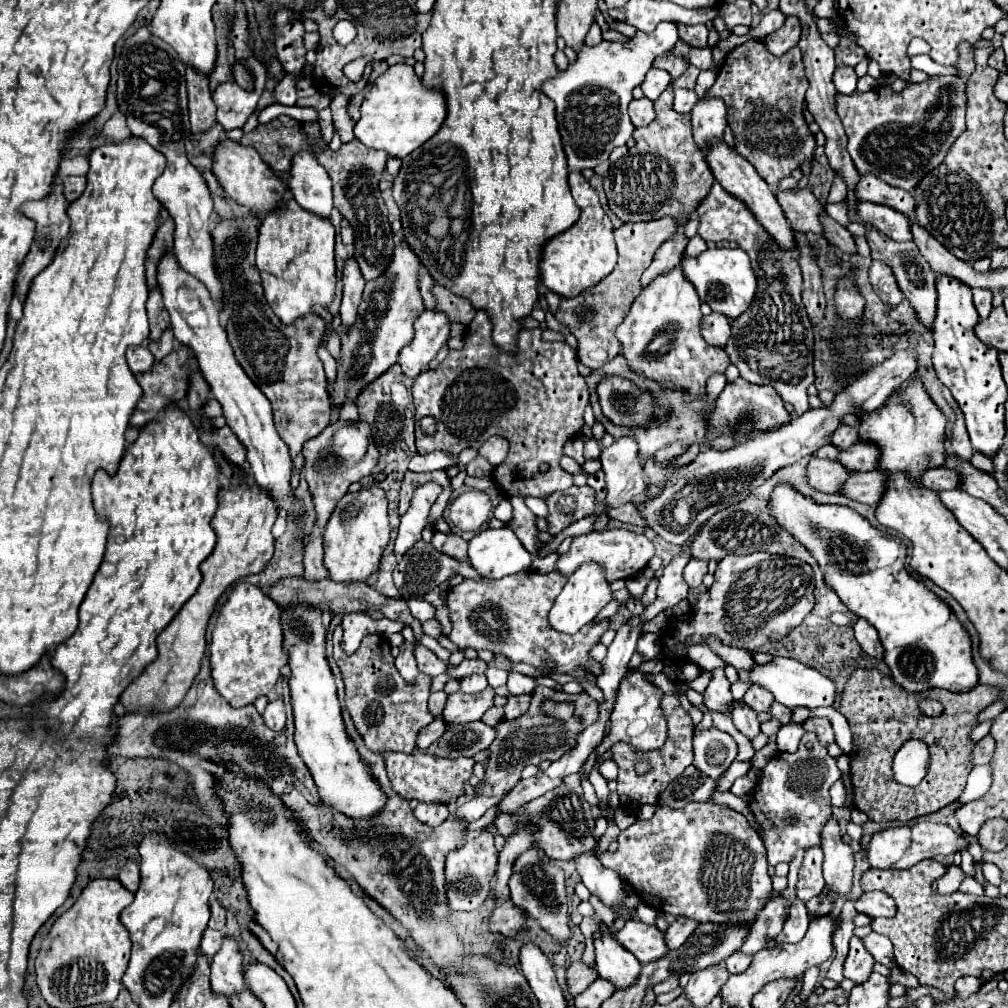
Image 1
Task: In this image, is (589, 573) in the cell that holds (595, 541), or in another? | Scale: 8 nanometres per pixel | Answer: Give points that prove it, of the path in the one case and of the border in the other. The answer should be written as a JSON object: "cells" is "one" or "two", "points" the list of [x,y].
{"cells":"two","points":[[567,579],[580,566],[588,562],[595,562],[598,566],[603,567],[605,579],[610,583]]}

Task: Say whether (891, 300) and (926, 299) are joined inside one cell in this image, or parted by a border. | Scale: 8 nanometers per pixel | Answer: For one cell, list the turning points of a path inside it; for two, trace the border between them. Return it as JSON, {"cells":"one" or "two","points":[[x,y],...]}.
{"cells":"two","points":[[870,259],[886,262],[892,268],[904,299]]}

